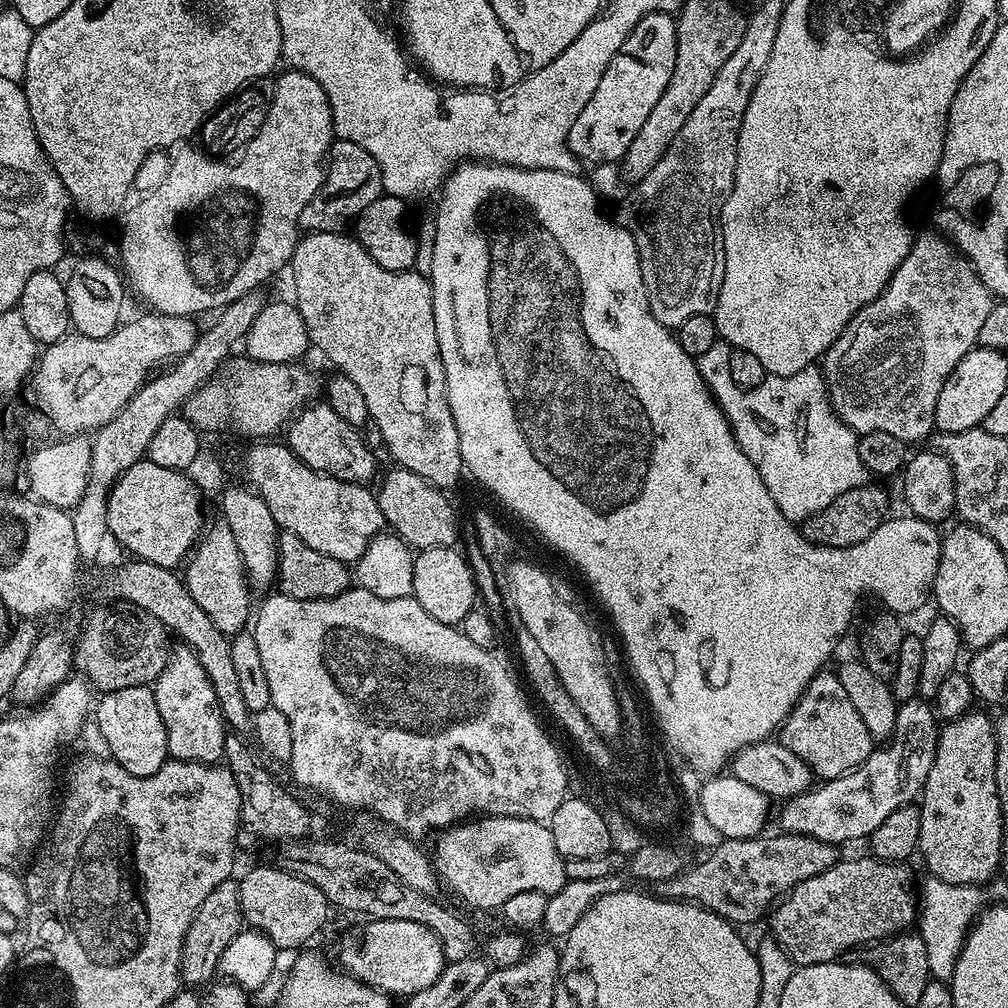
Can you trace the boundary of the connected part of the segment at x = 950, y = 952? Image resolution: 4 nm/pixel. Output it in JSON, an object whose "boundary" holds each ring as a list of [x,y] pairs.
{"boundary":[[[929,875],[918,892],[918,934],[926,942],[931,979],[951,981],[958,954],[968,939],[968,929],[982,911],[985,889],[979,884],[951,884]]]}

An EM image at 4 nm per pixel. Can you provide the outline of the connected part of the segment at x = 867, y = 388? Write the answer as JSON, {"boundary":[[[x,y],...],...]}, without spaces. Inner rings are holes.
{"boundary":[[[935,231],[932,232],[924,232],[921,236],[919,233],[913,239],[911,250],[898,266],[898,270],[894,270],[894,274],[888,280],[888,285],[881,290],[878,298],[874,298],[869,304],[862,306],[862,310],[858,310],[858,314],[854,318],[850,318],[850,322],[844,327],[840,337],[828,347],[827,352],[822,357],[824,381],[828,384],[828,401],[832,403],[834,411],[840,415],[840,421],[854,429],[857,434],[881,432],[882,434],[894,434],[894,438],[902,438],[909,442],[924,439],[927,441],[936,428],[934,406],[938,402],[938,394],[942,394],[942,386],[946,386],[946,378],[950,378],[954,366],[958,366],[958,362],[962,362],[962,358],[966,358],[966,354],[972,348],[977,347],[979,331],[985,325],[985,317],[989,317],[993,308],[994,297],[992,293],[978,278],[978,274],[972,268],[970,261],[965,258],[963,252],[951,240]]]}

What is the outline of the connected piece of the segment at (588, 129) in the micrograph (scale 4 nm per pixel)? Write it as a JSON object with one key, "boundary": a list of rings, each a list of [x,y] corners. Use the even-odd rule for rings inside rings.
{"boundary":[[[667,12],[646,14],[646,18],[630,30],[630,38],[622,42],[622,52],[606,66],[606,74],[602,74],[594,98],[586,102],[582,114],[578,114],[574,126],[570,126],[567,148],[581,161],[623,161],[626,150],[630,150],[630,142],[638,138],[646,118],[650,118],[650,110],[654,110],[658,98],[662,98],[662,90],[666,90],[670,74],[674,74],[675,61],[675,19]]]}

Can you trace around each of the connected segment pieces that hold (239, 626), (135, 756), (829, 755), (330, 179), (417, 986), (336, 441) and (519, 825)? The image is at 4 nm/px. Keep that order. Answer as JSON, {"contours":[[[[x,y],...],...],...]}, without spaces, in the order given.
{"contours":[[[[222,522],[211,524],[203,529],[196,547],[187,557],[182,579],[190,590],[190,598],[194,598],[198,606],[202,606],[202,610],[206,612],[210,622],[218,626],[218,630],[231,638],[236,633],[245,631],[249,623],[250,613],[254,608],[253,593],[250,591],[248,577],[244,574],[242,554],[238,554],[238,542],[234,542],[234,534],[230,534],[230,526]]],[[[130,686],[126,690],[103,693],[95,701],[94,719],[112,751],[112,759],[130,774],[149,776],[167,764],[168,739],[166,726],[162,726],[162,714],[158,714],[158,702],[151,687]]],[[[822,670],[808,683],[808,689],[793,706],[788,719],[778,729],[778,739],[790,754],[798,754],[821,781],[833,780],[852,772],[874,751],[874,741],[866,722],[846,695],[835,671]]],[[[333,139],[331,148],[328,149],[324,181],[318,194],[302,210],[299,227],[305,233],[309,232],[344,232],[350,222],[370,206],[379,196],[385,195],[382,182],[382,170],[378,162],[362,146],[349,140]]],[[[369,919],[360,936],[360,941],[348,940],[344,944],[344,953],[340,960],[345,969],[357,980],[387,992],[389,997],[407,998],[418,994],[418,990],[426,990],[438,982],[438,974],[442,974],[446,963],[442,954],[442,942],[426,926],[418,922],[402,922],[401,920]]],[[[327,402],[316,403],[309,403],[288,421],[286,425],[288,449],[315,472],[325,472],[328,476],[351,484],[367,485],[375,481],[378,476],[376,456],[368,449],[368,444],[360,437],[358,429],[350,426],[350,422],[342,422],[342,418],[334,414],[334,410]]],[[[485,816],[469,818],[453,827],[443,829],[436,840],[430,859],[436,875],[464,904],[472,908],[503,909],[504,901],[514,898],[517,890],[534,890],[551,894],[566,883],[565,859],[554,846],[551,827],[539,820],[513,816]]]]}

